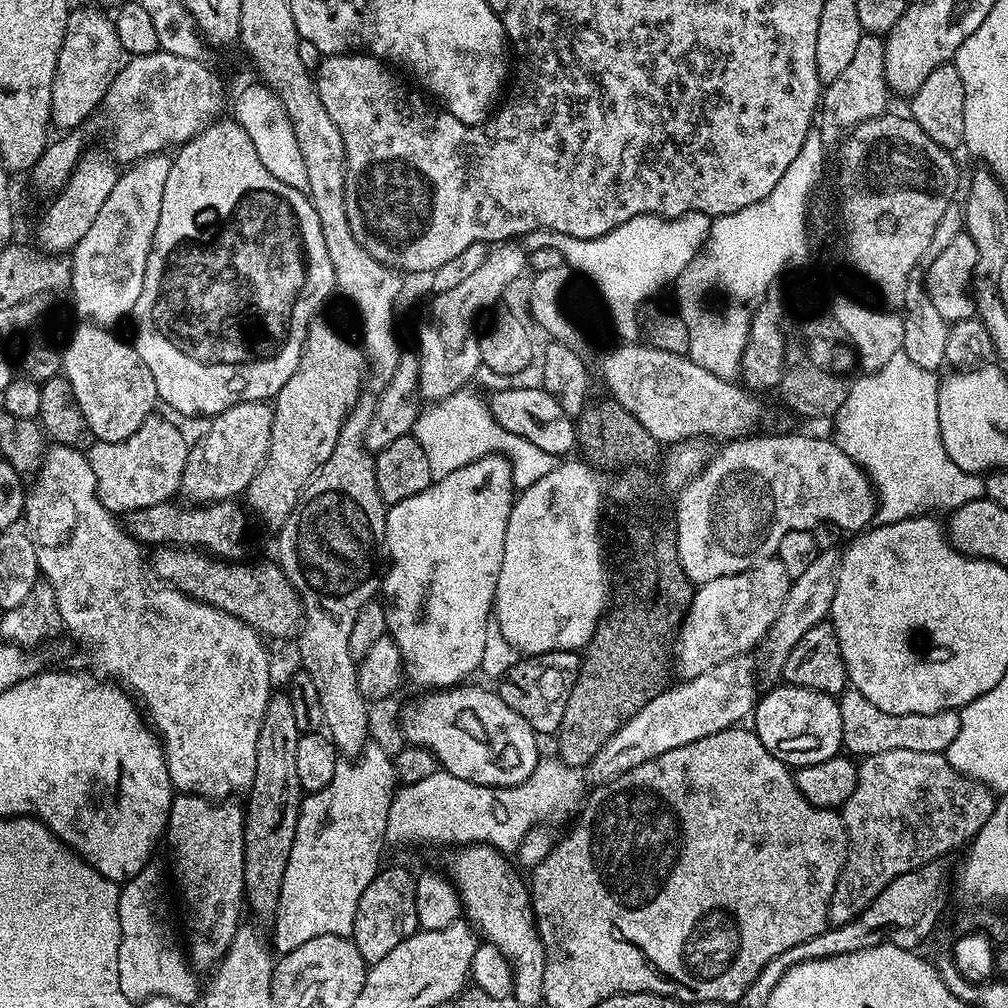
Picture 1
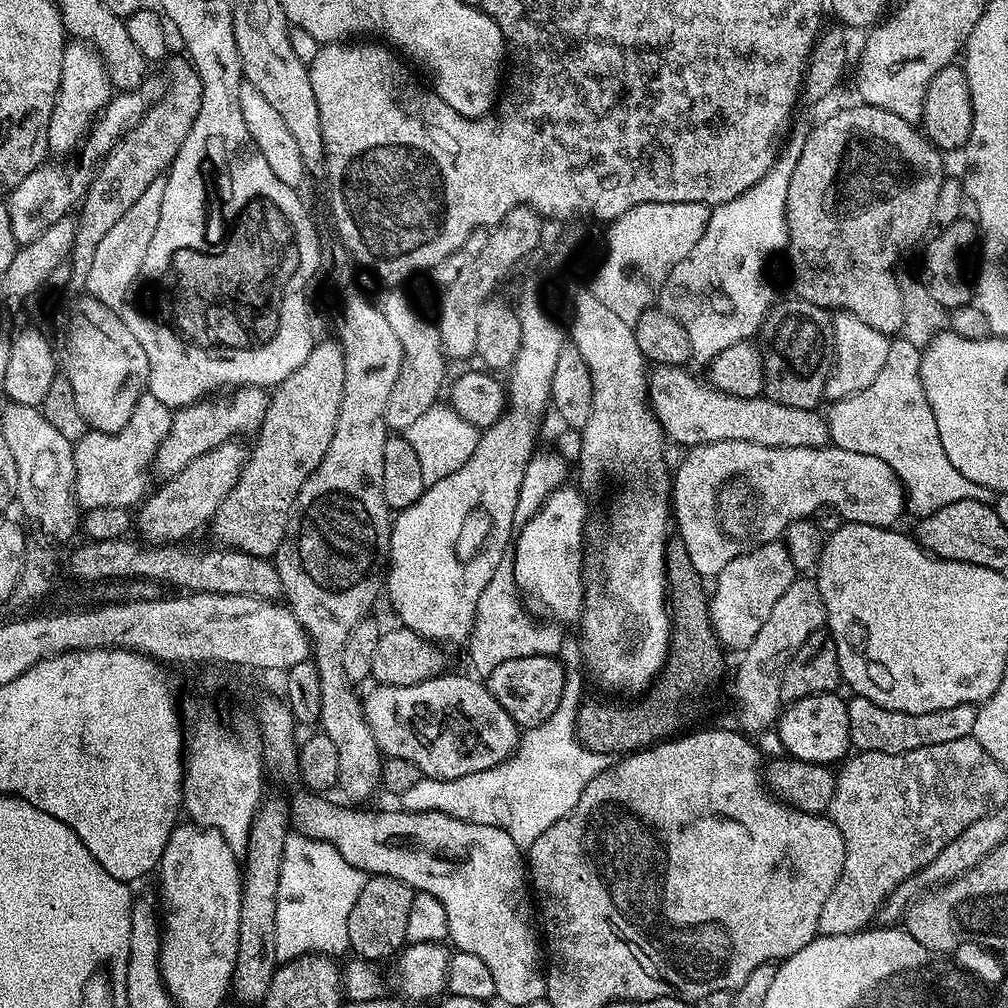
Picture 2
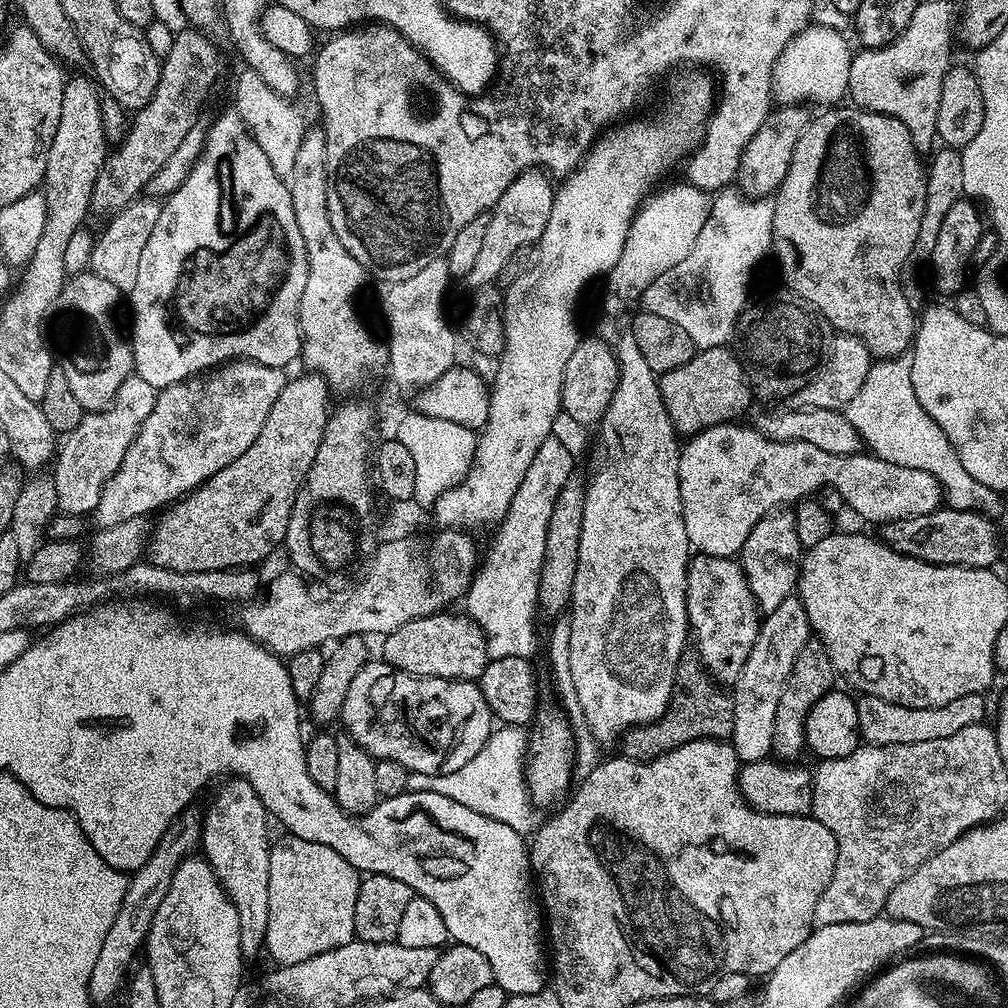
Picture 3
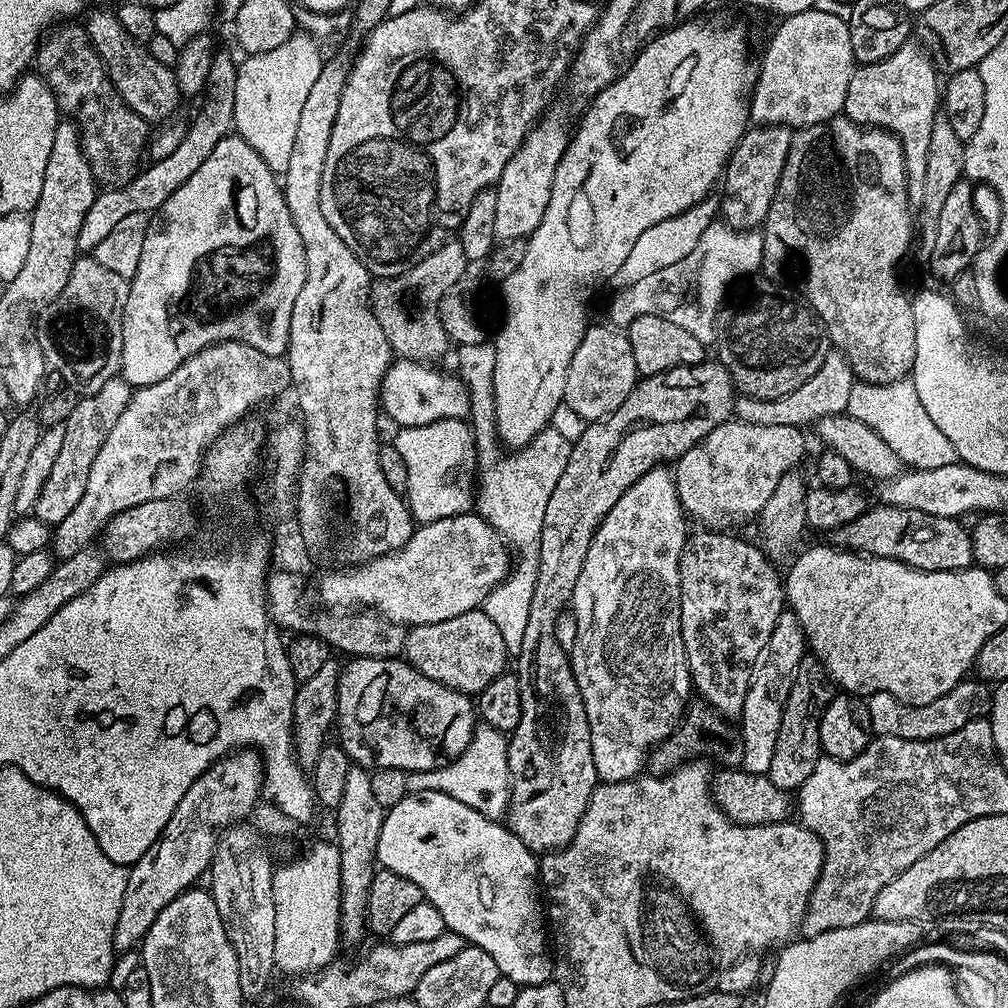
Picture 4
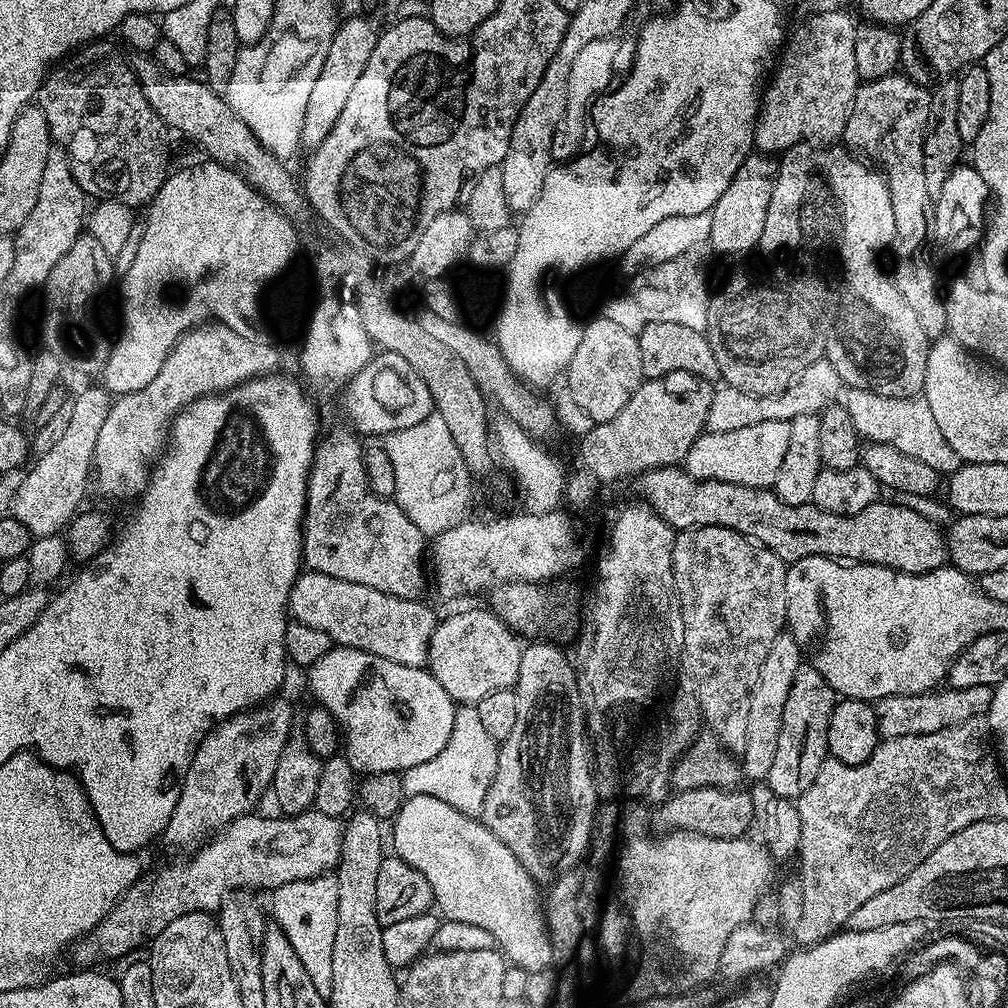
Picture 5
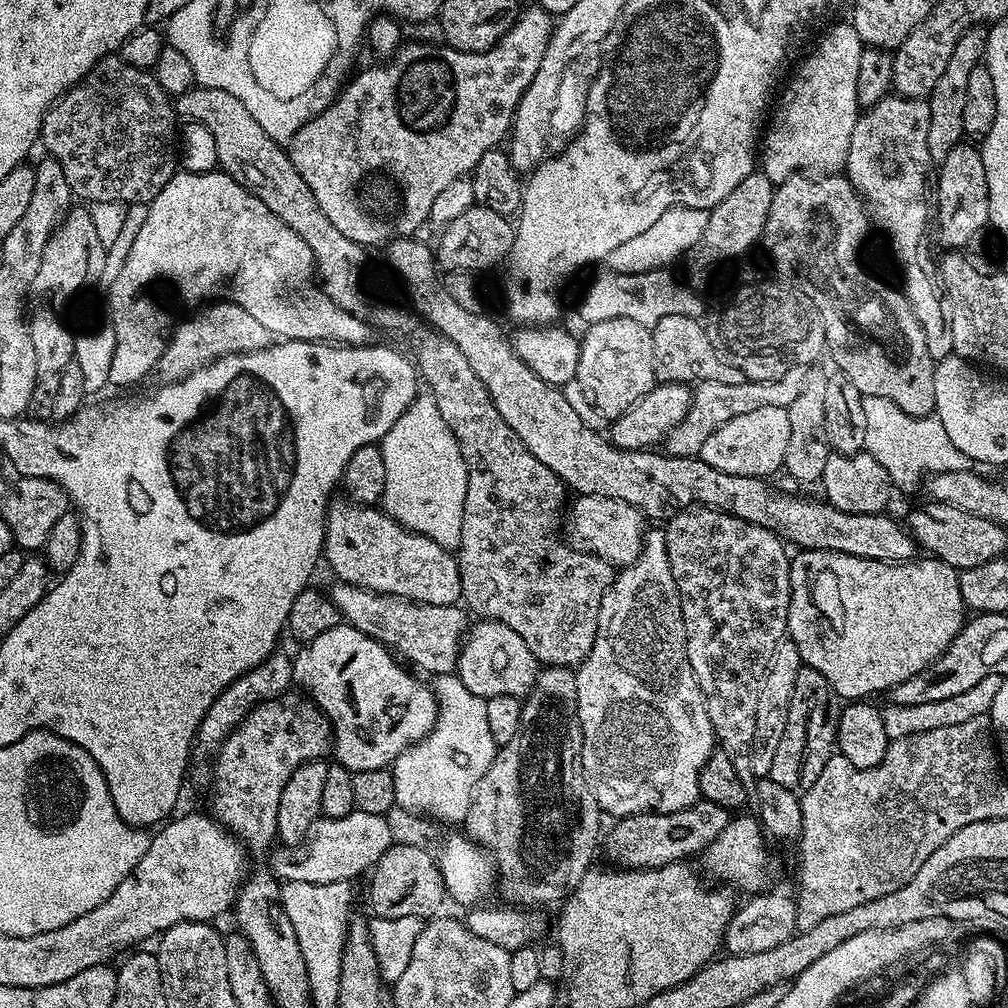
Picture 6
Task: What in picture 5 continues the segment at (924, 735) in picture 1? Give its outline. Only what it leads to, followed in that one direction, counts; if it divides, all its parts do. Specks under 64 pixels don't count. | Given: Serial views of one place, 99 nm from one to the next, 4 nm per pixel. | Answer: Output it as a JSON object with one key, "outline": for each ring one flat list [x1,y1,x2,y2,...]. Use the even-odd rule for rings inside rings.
{"outline":[[990,684,965,688,944,686,939,690,924,692,920,696,887,696,874,704,878,730,883,739,889,740,914,734,934,734,934,730,958,726,969,718,987,716,992,701,992,689,993,685]]}

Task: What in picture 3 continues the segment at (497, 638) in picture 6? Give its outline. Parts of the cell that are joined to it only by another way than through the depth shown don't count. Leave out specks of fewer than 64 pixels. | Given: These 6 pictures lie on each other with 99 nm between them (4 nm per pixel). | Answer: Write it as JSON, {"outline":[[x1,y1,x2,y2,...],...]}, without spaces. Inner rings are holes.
{"outline":[[448,614,423,616,387,633,383,637,383,663,394,666,397,672,409,672,412,676,479,681,490,659,484,632,467,614,444,615]]}

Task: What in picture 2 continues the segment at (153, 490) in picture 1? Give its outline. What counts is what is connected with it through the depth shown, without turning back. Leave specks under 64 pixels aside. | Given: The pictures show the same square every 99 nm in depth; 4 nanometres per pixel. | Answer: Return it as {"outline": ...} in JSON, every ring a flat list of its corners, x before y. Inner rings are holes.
{"outline":[[144,394,134,406,130,420,116,433,89,430,81,440,75,441,72,453,76,471,76,503,81,509,98,506,131,509,145,499,149,491,148,471,153,471,156,451,162,446,166,434,170,434,172,414,173,409,158,402,158,398]]}

